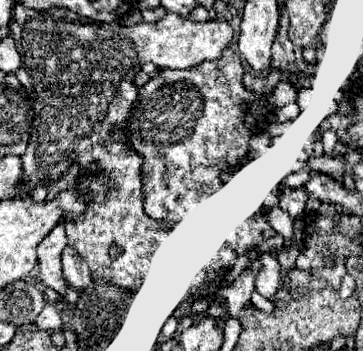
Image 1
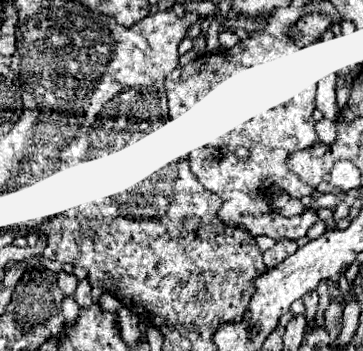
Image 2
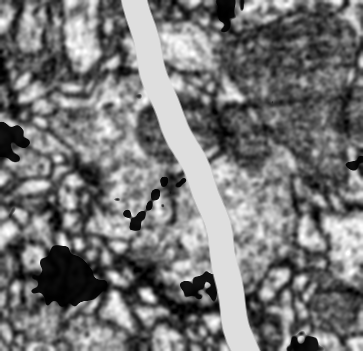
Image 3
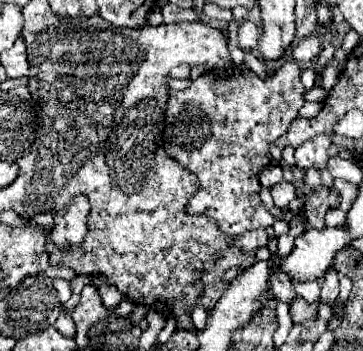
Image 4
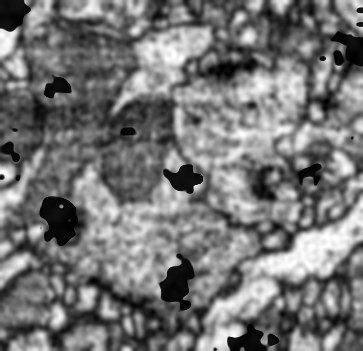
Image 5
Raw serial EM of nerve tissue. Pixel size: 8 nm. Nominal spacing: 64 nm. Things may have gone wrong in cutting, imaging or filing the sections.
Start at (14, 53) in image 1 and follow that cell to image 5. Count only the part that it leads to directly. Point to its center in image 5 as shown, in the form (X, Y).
(16, 66)

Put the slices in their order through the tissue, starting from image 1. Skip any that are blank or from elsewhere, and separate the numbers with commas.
1, 3, 4, 5, 2

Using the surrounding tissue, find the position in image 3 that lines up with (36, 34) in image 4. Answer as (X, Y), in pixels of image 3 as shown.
(353, 28)

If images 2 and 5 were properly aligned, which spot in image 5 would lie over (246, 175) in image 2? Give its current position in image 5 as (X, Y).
(239, 157)

